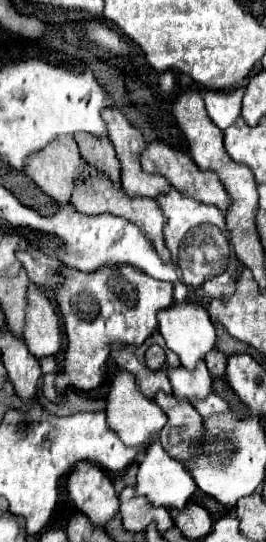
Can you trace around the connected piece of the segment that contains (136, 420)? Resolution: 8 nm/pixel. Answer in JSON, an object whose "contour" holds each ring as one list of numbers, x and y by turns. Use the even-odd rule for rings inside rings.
{"contour":[[122,370,114,372,114,376,112,376,106,416,108,416,108,424,112,426,112,430,116,430,116,434,122,438,122,442,128,446,146,444,150,440,152,432,162,430,166,424,166,414,154,402,148,402,140,394,140,390,136,386,136,378,132,378,132,374,124,374]]}

